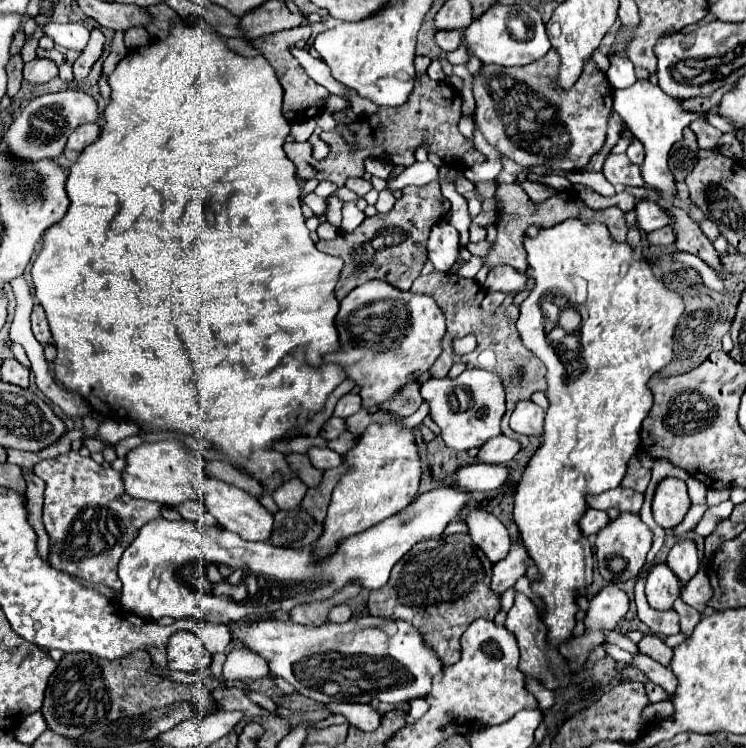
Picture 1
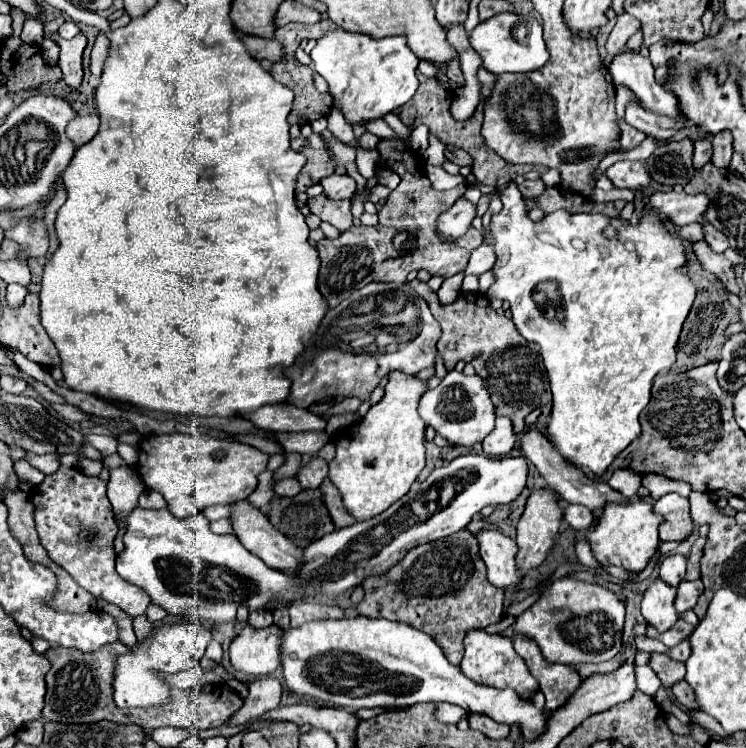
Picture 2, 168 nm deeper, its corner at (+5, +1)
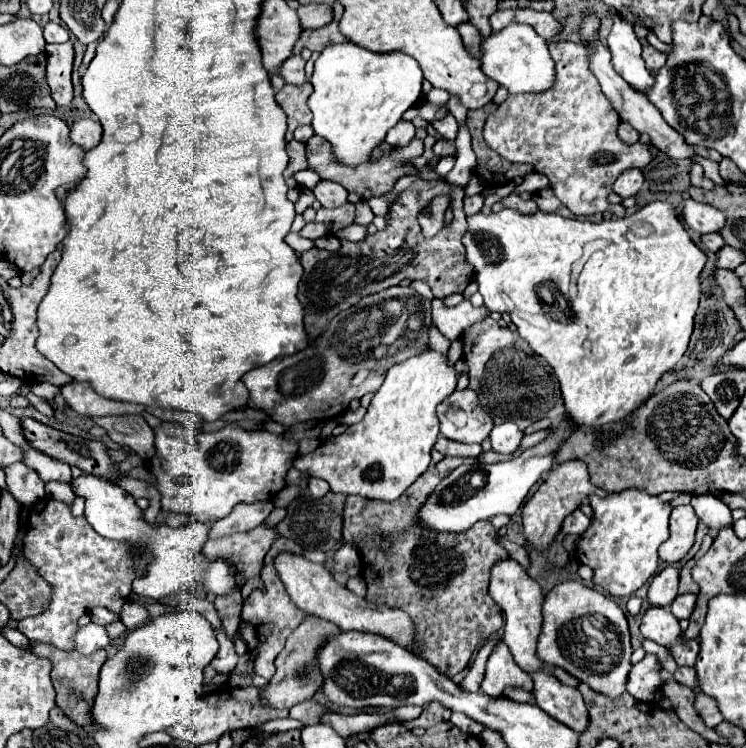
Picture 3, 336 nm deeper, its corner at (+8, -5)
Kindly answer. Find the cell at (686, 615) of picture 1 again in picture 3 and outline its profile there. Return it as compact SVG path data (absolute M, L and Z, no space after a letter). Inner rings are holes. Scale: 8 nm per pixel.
M680 666L680 668L674 672L674 680L678 680L680 684L690 686L692 690L698 690L698 686L696 686L696 670L690 668L690 666Z

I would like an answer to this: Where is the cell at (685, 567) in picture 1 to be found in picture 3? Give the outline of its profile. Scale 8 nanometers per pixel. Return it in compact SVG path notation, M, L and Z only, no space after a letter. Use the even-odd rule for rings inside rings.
M666 566L660 570L648 588L648 600L652 606L670 606L670 602L678 596L678 568Z

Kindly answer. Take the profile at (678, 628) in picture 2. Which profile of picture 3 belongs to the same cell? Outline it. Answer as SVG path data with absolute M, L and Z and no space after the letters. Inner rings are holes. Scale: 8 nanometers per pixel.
M682 638L670 646L670 654L674 656L678 666L694 666L696 654L698 654L698 640L684 642Z

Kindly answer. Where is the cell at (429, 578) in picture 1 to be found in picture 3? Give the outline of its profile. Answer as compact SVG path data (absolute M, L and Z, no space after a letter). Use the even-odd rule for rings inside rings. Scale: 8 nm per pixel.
M442 458L426 470L396 502L368 502L364 498L346 496L342 540L360 538L364 542L362 578L366 580L366 600L404 610L414 622L414 650L432 662L442 674L456 676L470 662L472 652L498 632L504 624L502 610L488 596L488 574L496 560L508 558L506 550L496 544L496 528L488 520L476 522L460 534L436 534L416 526L416 510L420 502L448 476L456 466L476 462L474 458ZM372 534L388 534L396 540L392 554L380 554L368 538Z

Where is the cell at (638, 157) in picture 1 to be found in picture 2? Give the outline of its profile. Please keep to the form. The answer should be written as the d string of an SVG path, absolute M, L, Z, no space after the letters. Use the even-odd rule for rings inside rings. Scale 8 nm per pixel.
M621 120L621 124L619 124L619 128L621 128L621 148L623 150L633 150L633 148L637 148L647 136L641 132L641 130L637 130L637 128L633 128L631 124L627 124L625 120Z

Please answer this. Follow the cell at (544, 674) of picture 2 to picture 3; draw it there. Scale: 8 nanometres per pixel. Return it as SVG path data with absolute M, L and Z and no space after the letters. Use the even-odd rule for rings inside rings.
M546 670L530 672L534 680L536 704L554 720L566 724L568 728L580 732L588 724L588 712L582 700L582 694L576 688L564 686L556 676Z

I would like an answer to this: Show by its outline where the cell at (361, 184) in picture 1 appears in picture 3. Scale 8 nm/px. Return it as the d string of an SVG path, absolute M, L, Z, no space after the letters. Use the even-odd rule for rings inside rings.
M320 180L312 192L324 208L338 208L348 202L348 190L344 190L344 186L336 184L336 182Z

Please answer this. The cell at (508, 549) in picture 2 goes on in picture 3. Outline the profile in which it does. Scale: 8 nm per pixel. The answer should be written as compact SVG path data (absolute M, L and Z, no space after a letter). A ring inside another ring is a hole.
M506 558L506 560L500 560L492 566L488 592L490 592L490 598L504 612L504 618L506 618L504 620L504 644L510 648L516 664L524 672L544 668L544 664L540 664L540 660L536 658L536 638L540 634L540 624L542 624L540 602L544 600L538 582L532 580L516 560Z

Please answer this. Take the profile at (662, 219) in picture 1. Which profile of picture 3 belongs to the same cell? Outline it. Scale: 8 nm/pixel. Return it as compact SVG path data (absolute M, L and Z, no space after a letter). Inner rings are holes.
M682 200L682 220L698 234L718 232L724 226L724 214L718 208L696 200Z

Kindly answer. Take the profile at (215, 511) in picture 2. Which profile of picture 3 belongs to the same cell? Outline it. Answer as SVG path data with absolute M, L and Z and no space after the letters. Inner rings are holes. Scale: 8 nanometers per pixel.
M270 500L254 502L254 504L236 504L234 510L226 518L216 520L212 524L210 538L220 538L220 536L234 534L234 532L252 530L258 524L262 524L272 510L274 510L274 504Z

